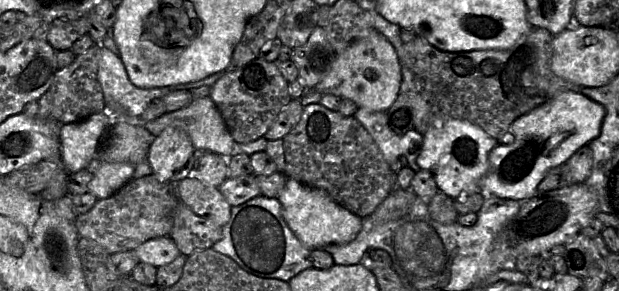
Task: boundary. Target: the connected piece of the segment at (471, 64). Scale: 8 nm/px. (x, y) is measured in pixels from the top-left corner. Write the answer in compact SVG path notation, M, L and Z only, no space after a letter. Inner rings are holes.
M533 27L515 45L505 50L446 52L418 36L413 41L403 44L397 52L402 72L400 93L408 98L412 106L414 129L423 135L429 128L441 126L447 120L467 120L500 142L512 123L522 115L543 105L562 92L579 90L551 70L550 60L554 37L555 35L545 28Z

